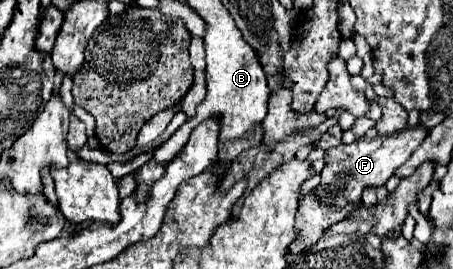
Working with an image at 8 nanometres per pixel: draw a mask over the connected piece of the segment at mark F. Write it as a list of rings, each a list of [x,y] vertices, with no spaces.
[[[423,126],[405,128],[393,136],[377,136],[373,140],[359,138],[351,144],[339,144],[325,152],[325,168],[321,172],[321,182],[315,188],[319,204],[329,206],[331,210],[347,210],[347,218],[355,216],[361,208],[361,194],[369,186],[383,186],[393,172],[409,160],[413,150],[425,140],[427,130]]]

